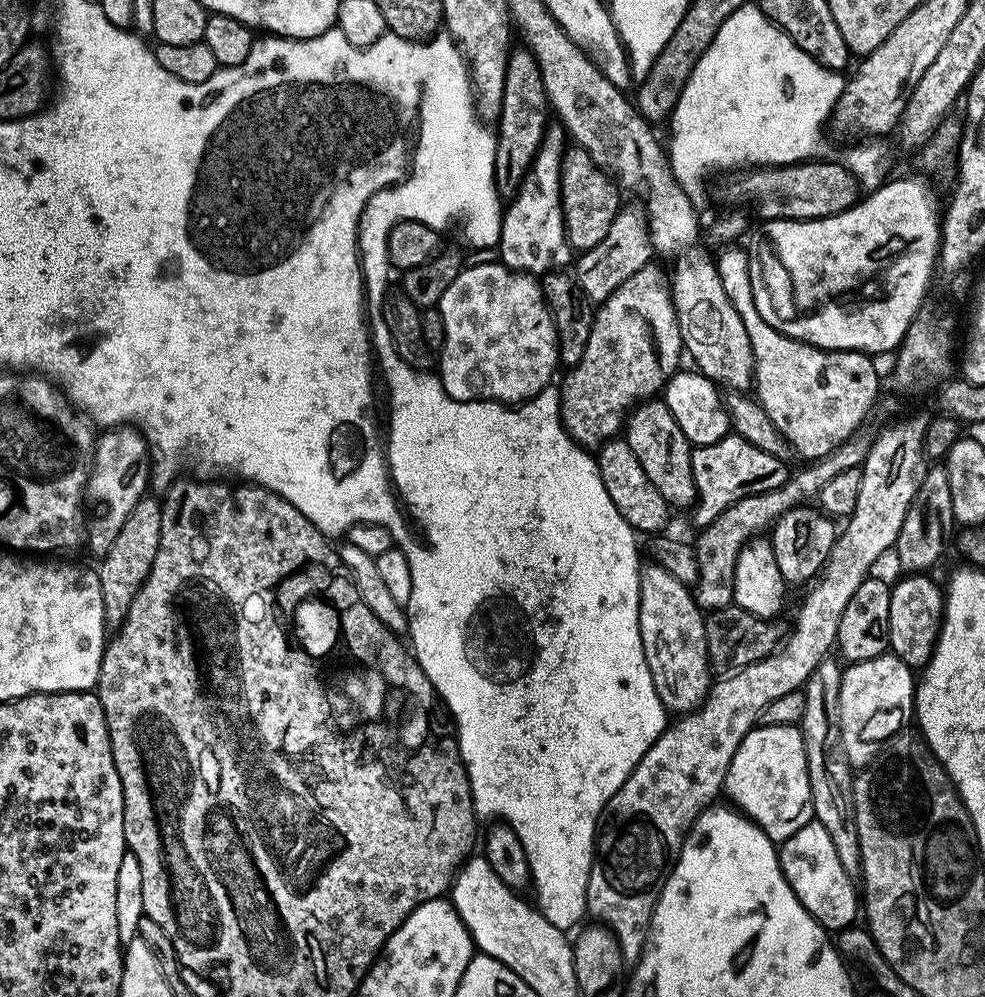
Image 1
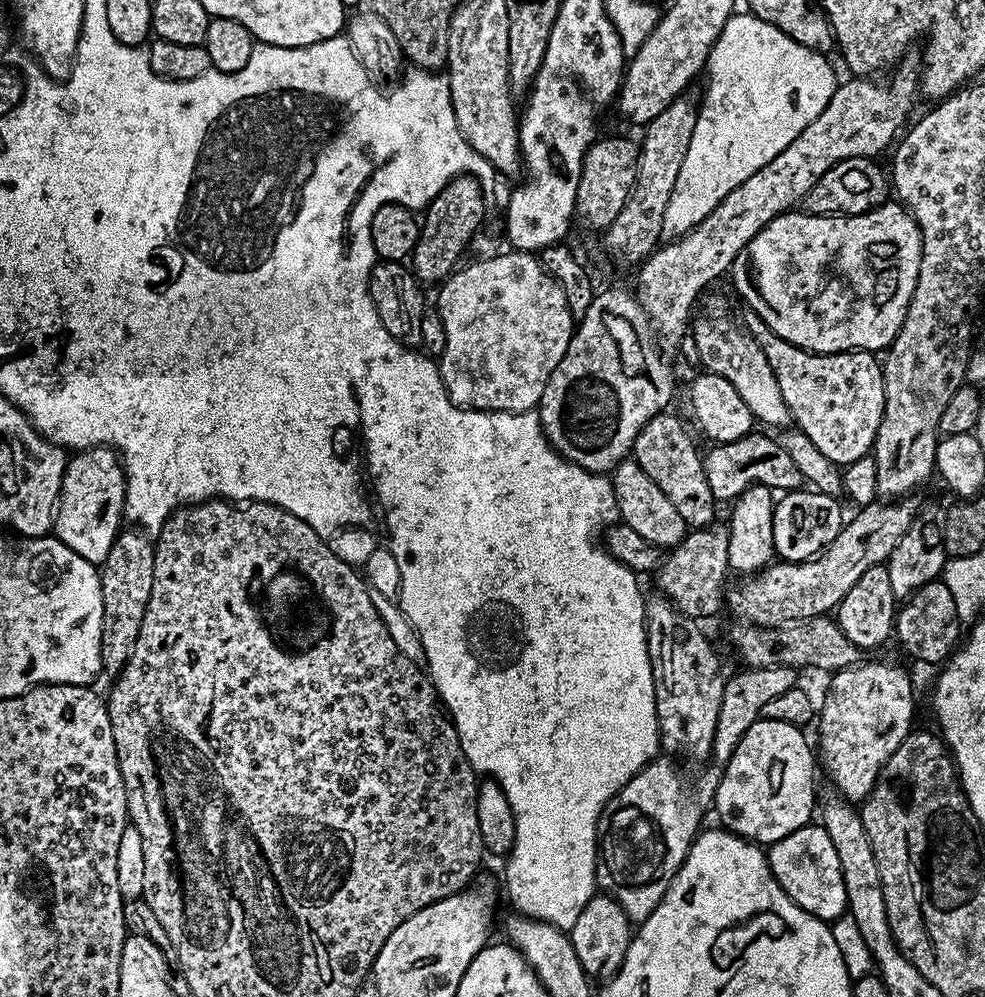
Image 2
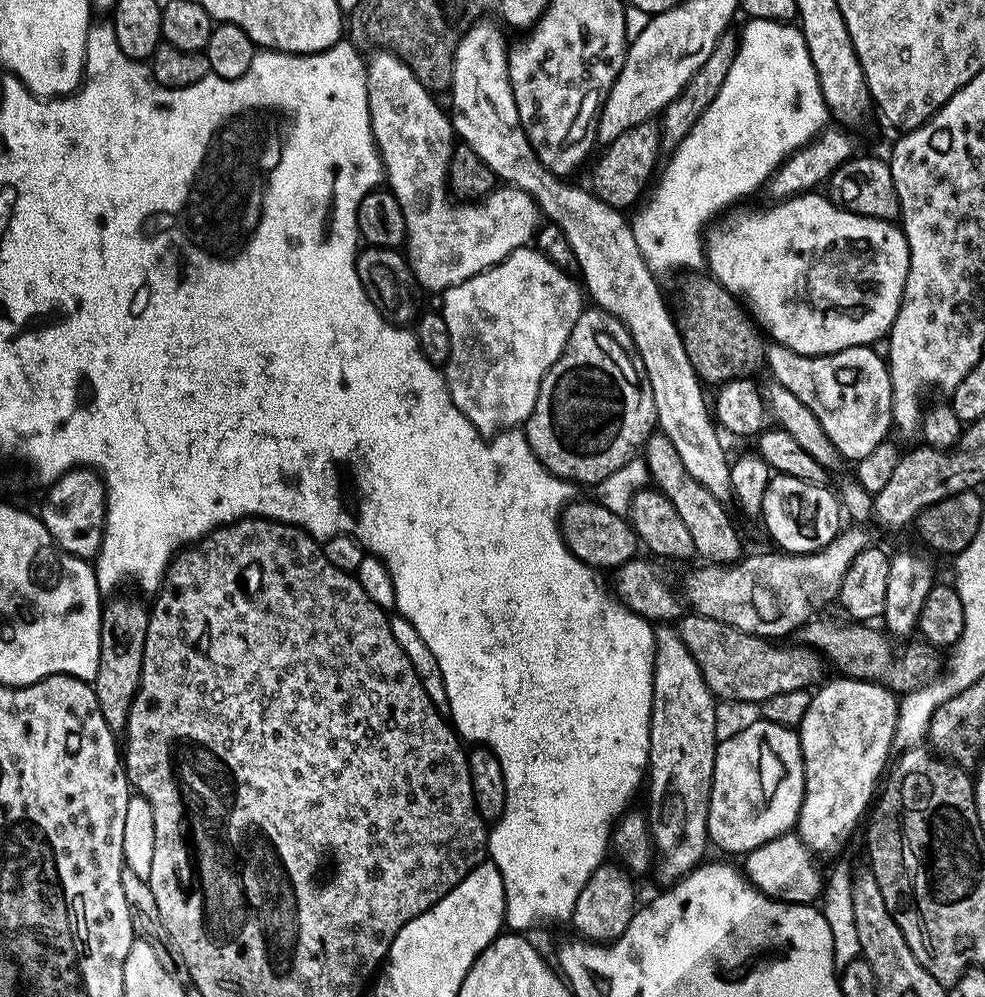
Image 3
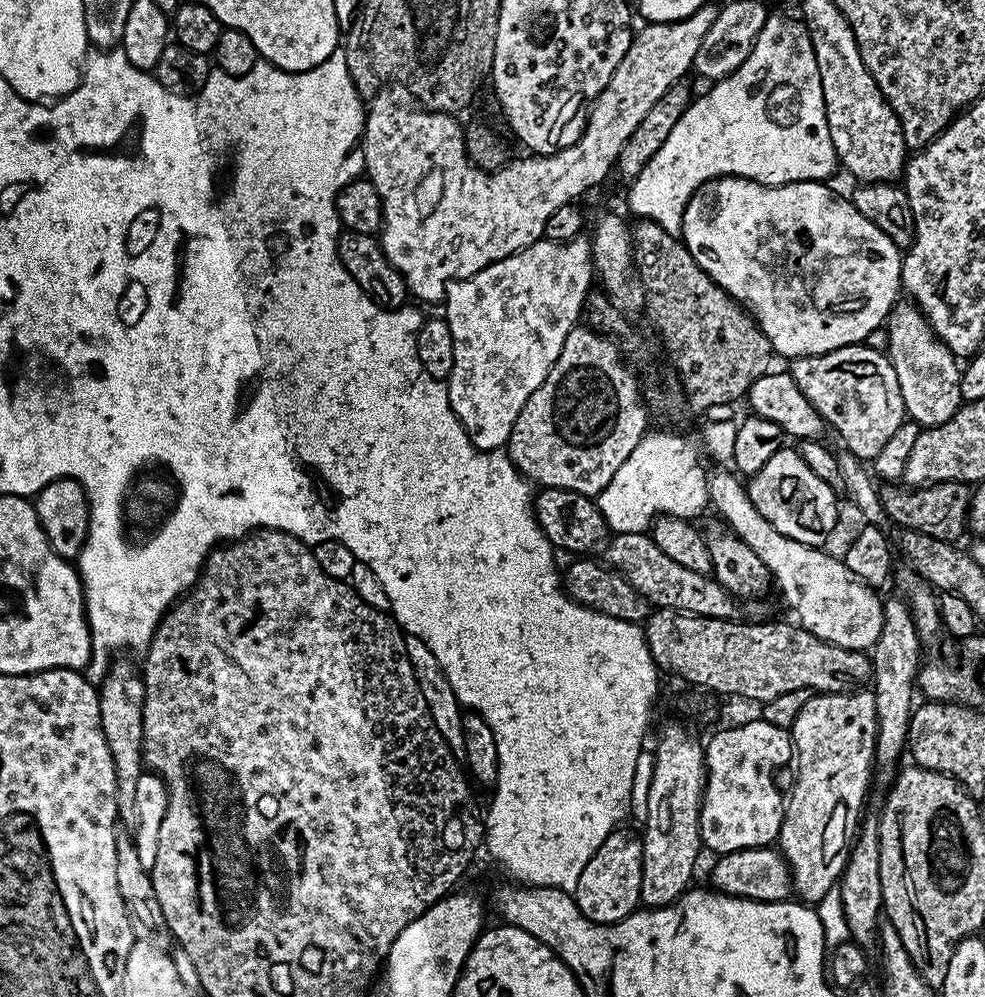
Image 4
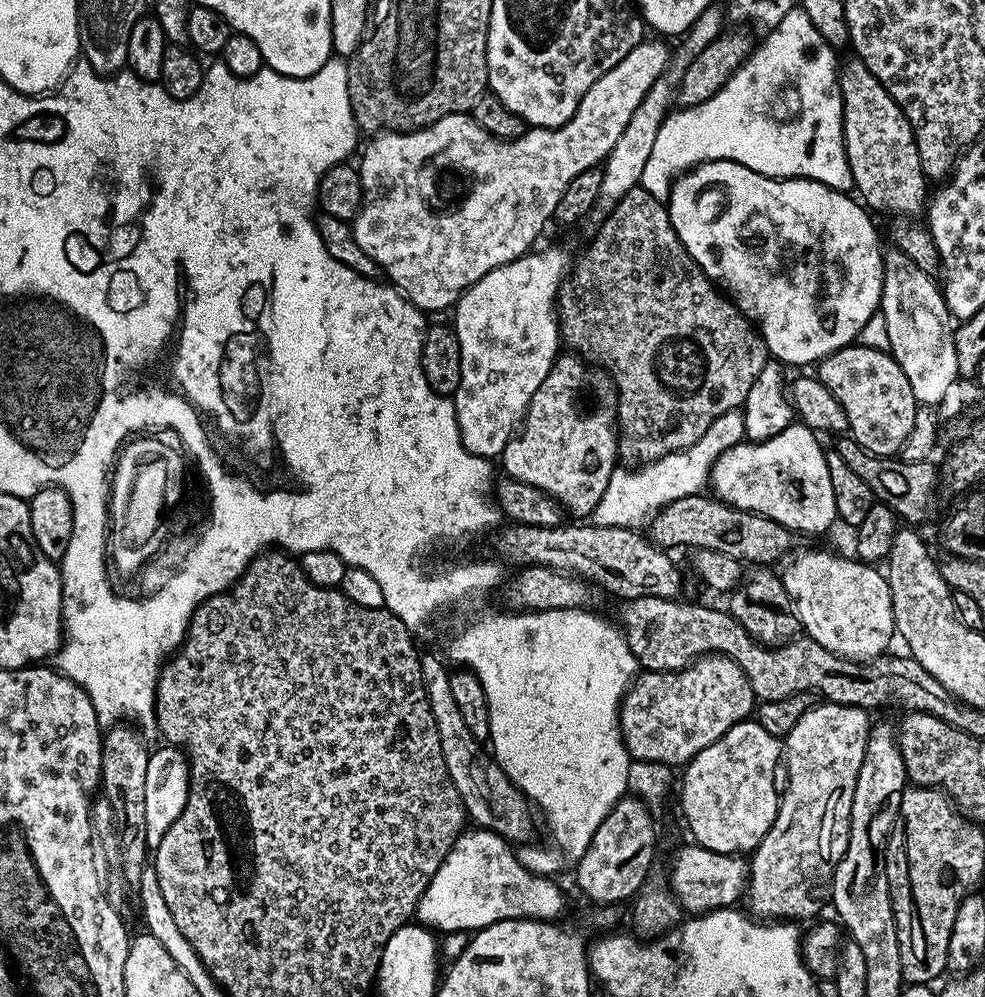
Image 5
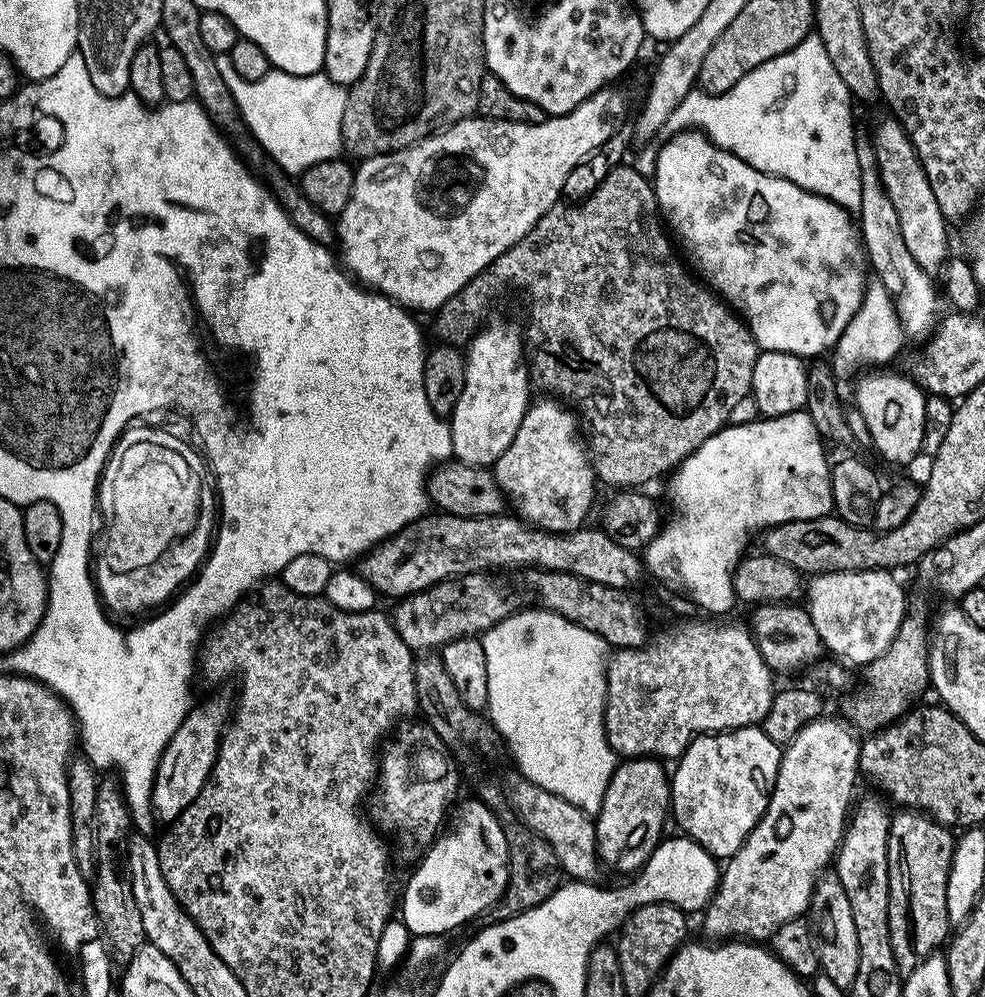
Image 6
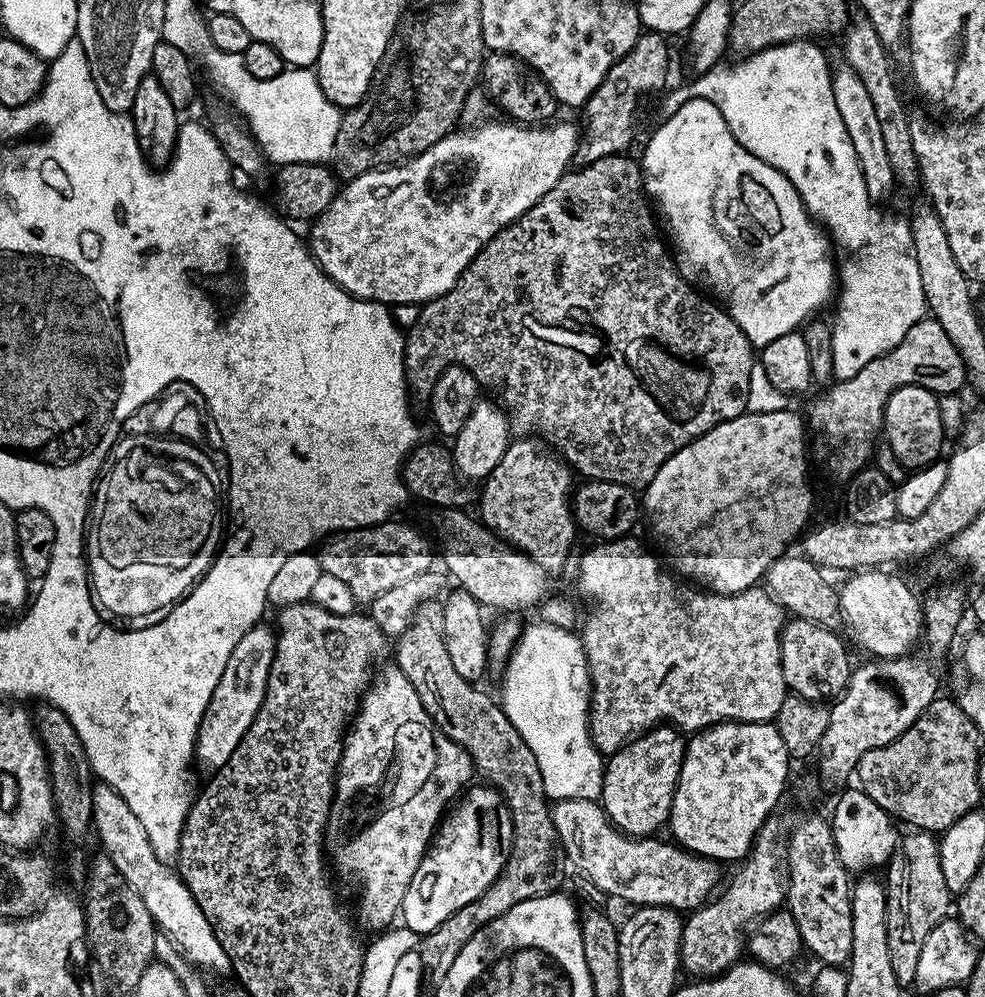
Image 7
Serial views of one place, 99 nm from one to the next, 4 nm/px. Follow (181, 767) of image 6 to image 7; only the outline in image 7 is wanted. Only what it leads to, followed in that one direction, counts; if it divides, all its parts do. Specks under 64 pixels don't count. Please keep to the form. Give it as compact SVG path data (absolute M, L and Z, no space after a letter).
M264 627L250 629L236 642L226 662L226 670L222 670L222 678L218 678L218 686L214 686L214 694L210 694L210 702L204 709L204 717L196 735L194 760L207 770L222 767L230 758L238 742L242 742L246 730L250 730L262 706L262 698L266 698L270 666L276 653L276 632L271 627Z

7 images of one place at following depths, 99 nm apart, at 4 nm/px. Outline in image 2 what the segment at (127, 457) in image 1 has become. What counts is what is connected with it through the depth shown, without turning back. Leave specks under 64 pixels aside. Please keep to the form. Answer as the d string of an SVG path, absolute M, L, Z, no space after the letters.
M107 446L81 448L69 459L64 471L52 532L57 540L70 546L78 558L86 558L86 562L103 566L122 531L120 520L122 524L125 519L125 498L124 465L116 449Z

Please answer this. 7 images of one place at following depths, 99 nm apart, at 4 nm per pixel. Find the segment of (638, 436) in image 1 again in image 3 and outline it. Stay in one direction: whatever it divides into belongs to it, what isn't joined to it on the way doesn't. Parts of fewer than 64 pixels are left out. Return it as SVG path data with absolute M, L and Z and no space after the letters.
M653 434L644 443L642 458L648 465L648 475L655 487L674 504L674 509L690 530L695 555L701 556L701 561L713 564L734 564L741 559L740 532L732 525L731 514L724 509L727 508L725 501L714 498L714 494L710 494L702 482L690 476L690 470L686 470L678 450L674 448L674 442L662 434Z

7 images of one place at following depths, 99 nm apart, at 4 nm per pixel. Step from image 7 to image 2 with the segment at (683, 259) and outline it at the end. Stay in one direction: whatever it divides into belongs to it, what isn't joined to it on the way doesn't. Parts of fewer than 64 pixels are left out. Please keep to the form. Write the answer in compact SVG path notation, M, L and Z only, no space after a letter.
M885 202L879 208L872 212L863 212L861 216L811 216L803 210L793 210L785 212L782 216L775 216L760 233L757 234L746 249L746 260L752 265L747 268L744 262L737 263L731 269L730 277L736 283L736 288L740 291L740 296L745 301L747 307L753 308L766 322L766 326L778 338L790 342L794 346L804 348L807 352L817 354L827 354L830 352L850 352L853 350L863 350L873 354L887 349L892 343L892 339L898 334L902 322L906 318L906 310L912 301L914 286L918 282L918 270L920 269L920 259L922 258L922 238L920 237L920 227L917 226L916 220L912 217L911 212L899 202Z

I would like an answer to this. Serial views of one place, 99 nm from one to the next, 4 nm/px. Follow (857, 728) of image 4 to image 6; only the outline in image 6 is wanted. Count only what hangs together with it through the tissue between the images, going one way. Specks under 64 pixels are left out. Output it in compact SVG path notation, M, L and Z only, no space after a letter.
M828 719L810 722L783 749L776 787L772 790L764 816L754 830L750 830L742 847L733 856L727 857L716 892L702 913L704 932L709 936L705 937L709 941L728 942L733 938L747 938L752 942L764 942L783 924L799 920L807 913L814 886L827 869L824 867L833 863L840 841L844 839L860 762L861 741L856 740L857 733L843 719Z

